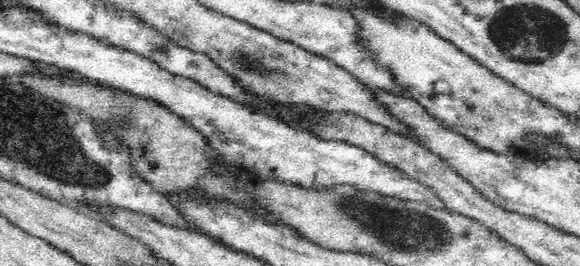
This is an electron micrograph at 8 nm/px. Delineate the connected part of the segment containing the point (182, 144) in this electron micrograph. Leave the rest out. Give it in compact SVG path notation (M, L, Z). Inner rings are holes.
M26 75L16 77L16 81L23 82L26 88L31 88L48 98L60 101L62 104L76 107L81 112L95 120L110 124L114 116L125 116L131 123L119 130L119 136L125 140L132 150L130 162L133 169L149 182L156 190L164 194L188 191L202 176L208 174L212 160L218 157L213 149L204 140L202 133L193 129L186 121L174 115L172 110L150 99L133 95L128 91L116 90L102 82L88 83L88 81L72 81L66 77L60 81L56 77L42 79L40 75Z

